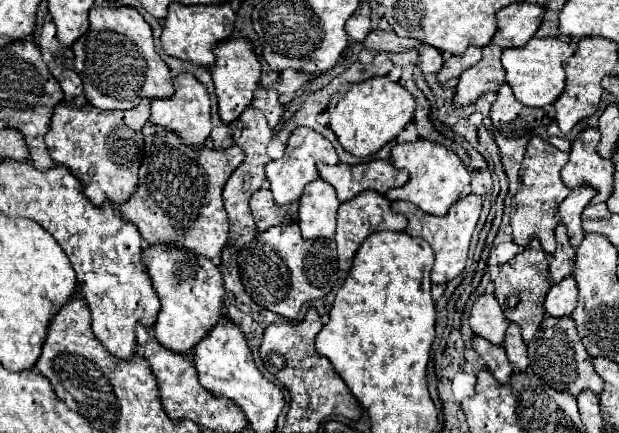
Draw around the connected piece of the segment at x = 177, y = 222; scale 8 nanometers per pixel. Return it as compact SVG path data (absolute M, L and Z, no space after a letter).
M148 122L142 128L144 134L144 160L138 168L138 188L126 200L118 206L124 220L130 220L138 226L142 238L148 244L174 244L178 248L186 248L194 254L204 254L206 258L216 258L226 242L228 236L228 220L226 220L226 208L222 200L222 188L234 168L242 164L242 148L230 146L226 150L208 148L202 144L202 148L186 148L174 132L166 132L166 128L158 128L152 122Z

